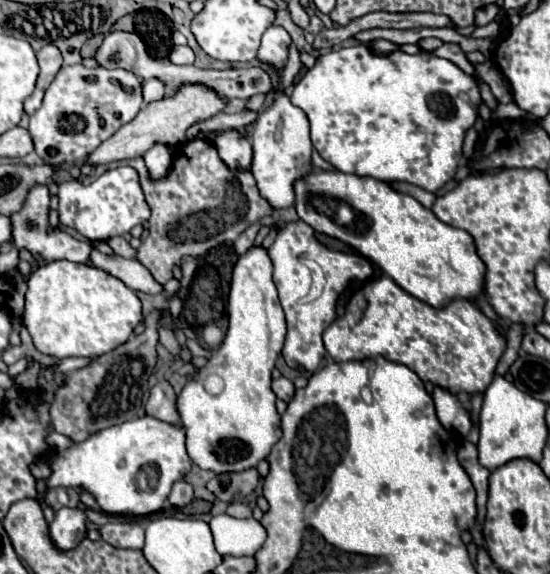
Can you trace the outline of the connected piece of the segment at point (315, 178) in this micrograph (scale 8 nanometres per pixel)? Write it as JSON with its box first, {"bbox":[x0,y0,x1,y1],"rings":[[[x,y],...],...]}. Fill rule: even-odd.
{"bbox":[296,172,486,308],"rings":[[[312,172],[296,186],[298,216],[316,232],[338,238],[362,256],[370,258],[386,276],[418,300],[444,308],[450,300],[478,300],[484,296],[486,264],[476,252],[474,238],[460,228],[440,222],[408,194],[400,194],[380,180],[344,172]],[[342,204],[350,208],[350,220],[342,222]]]}

